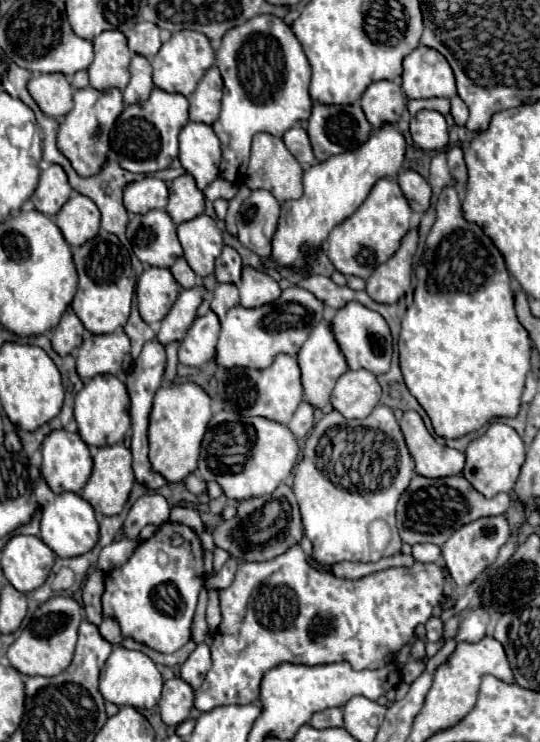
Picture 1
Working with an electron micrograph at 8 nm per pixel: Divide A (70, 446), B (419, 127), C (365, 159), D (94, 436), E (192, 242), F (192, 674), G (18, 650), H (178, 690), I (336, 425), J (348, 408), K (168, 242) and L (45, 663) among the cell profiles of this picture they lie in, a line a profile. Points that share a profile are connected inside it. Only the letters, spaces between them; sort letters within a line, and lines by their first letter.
A
B
C
D
E
F
G L
H
I
J
K

